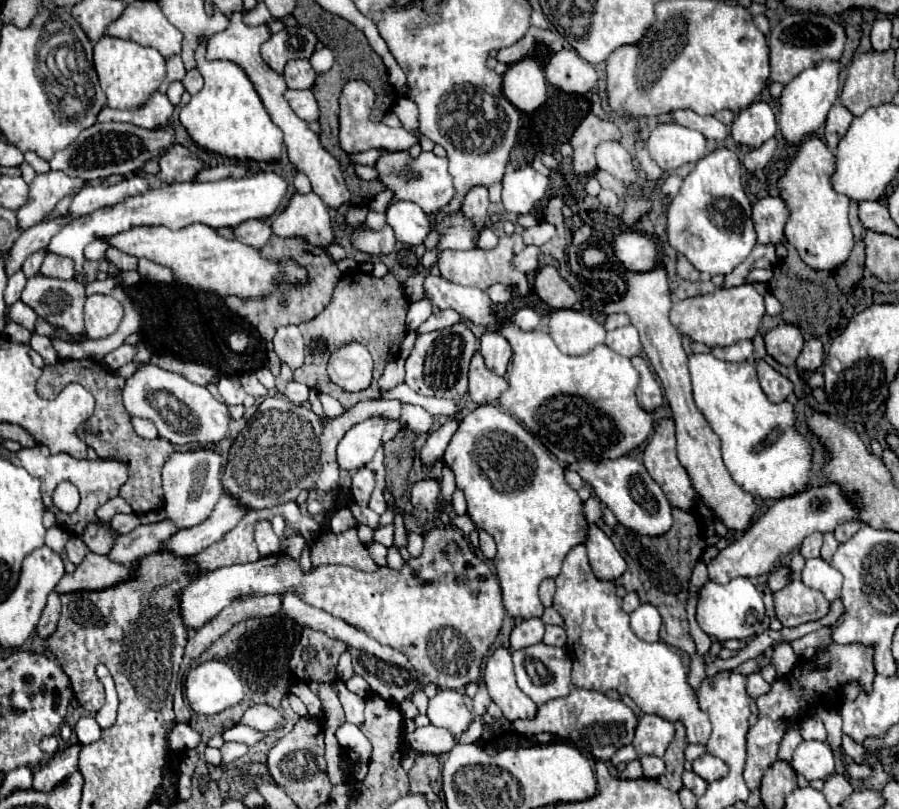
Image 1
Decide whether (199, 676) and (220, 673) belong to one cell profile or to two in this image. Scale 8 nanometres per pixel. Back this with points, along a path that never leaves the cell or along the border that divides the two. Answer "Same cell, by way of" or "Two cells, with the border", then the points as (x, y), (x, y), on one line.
Same cell, by way of (210, 670)

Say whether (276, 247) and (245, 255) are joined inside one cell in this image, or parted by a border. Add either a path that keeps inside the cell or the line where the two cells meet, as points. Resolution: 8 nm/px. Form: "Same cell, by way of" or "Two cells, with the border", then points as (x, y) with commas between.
Two cells, with the border (308, 271), (305, 266), (292, 258), (271, 260), (262, 253), (262, 249)

